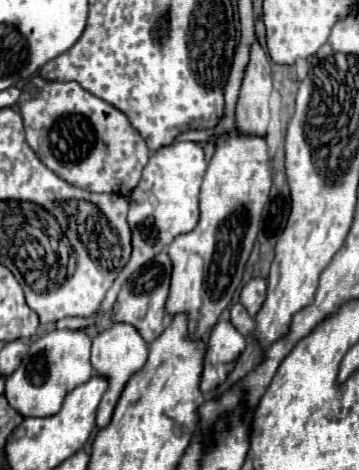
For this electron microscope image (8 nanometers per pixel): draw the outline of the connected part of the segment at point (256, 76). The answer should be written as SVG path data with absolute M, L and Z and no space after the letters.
M253 43L251 59L245 69L239 101L237 101L237 121L235 129L243 135L267 133L267 123L271 119L269 99L271 99L271 69L265 51Z

